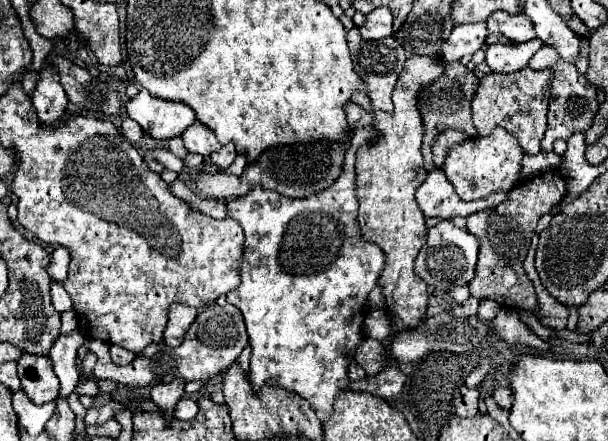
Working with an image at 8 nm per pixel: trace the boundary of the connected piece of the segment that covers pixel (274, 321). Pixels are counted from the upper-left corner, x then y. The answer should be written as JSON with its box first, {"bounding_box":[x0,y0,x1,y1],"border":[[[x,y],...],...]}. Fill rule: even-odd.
{"bounding_box":[228,114,384,416],"border":[[[364,114],[360,118],[360,122],[356,124],[354,128],[354,134],[352,134],[352,140],[350,140],[350,148],[344,156],[344,172],[342,176],[336,180],[336,184],[332,184],[332,188],[320,192],[320,194],[314,194],[314,196],[308,196],[308,198],[286,198],[286,196],[280,196],[278,192],[272,192],[272,190],[264,190],[264,188],[254,188],[250,190],[248,194],[240,196],[240,198],[234,198],[234,200],[228,200],[228,216],[238,220],[242,230],[244,230],[244,258],[242,258],[242,270],[240,270],[240,276],[242,276],[242,282],[236,290],[232,290],[228,294],[228,302],[234,304],[236,308],[240,308],[240,312],[244,314],[244,320],[246,320],[246,328],[248,328],[248,338],[250,338],[250,348],[252,348],[252,356],[250,356],[250,384],[254,390],[258,390],[262,384],[268,384],[268,386],[280,386],[280,388],[286,388],[290,392],[296,392],[298,396],[302,396],[304,400],[308,400],[312,404],[312,408],[316,410],[318,416],[330,416],[332,414],[332,404],[334,404],[334,398],[336,398],[336,392],[348,388],[350,380],[348,380],[348,368],[352,364],[356,364],[356,348],[358,344],[362,342],[362,324],[364,324],[364,316],[366,316],[366,310],[368,310],[368,294],[370,290],[378,284],[378,278],[380,278],[380,272],[384,270],[384,254],[380,252],[380,248],[376,248],[376,244],[368,242],[368,240],[362,240],[360,232],[356,230],[354,234],[348,236],[346,232],[346,222],[344,218],[356,218],[356,212],[358,212],[358,200],[356,200],[356,190],[354,190],[354,160],[356,160],[356,150],[362,146],[362,144],[368,144],[368,140],[372,138],[374,132],[370,132],[370,114]]]}

